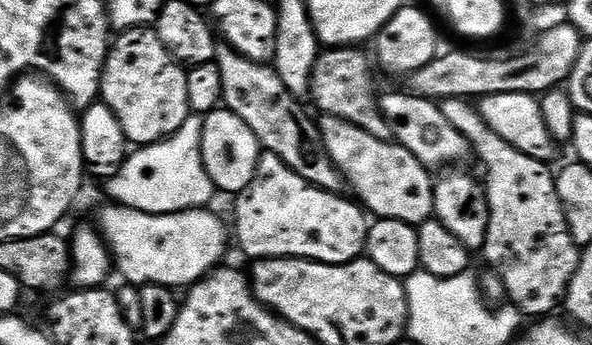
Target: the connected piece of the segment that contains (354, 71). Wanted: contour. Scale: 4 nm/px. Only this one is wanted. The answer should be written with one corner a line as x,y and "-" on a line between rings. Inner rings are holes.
330,47
318,55
314,76
311,79
309,100
319,109
319,114
342,119
376,135
376,139
385,141
393,138
394,132
384,119
379,98
374,97
374,69
368,58
358,47

